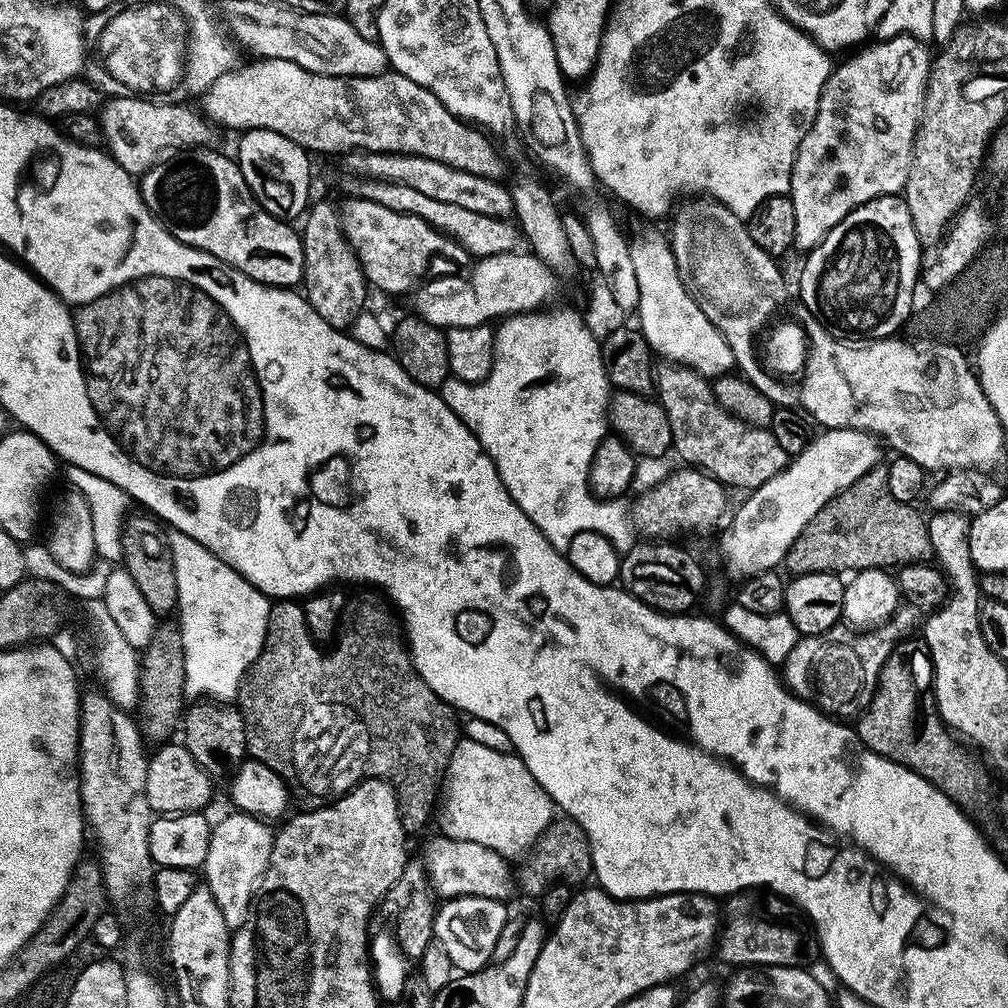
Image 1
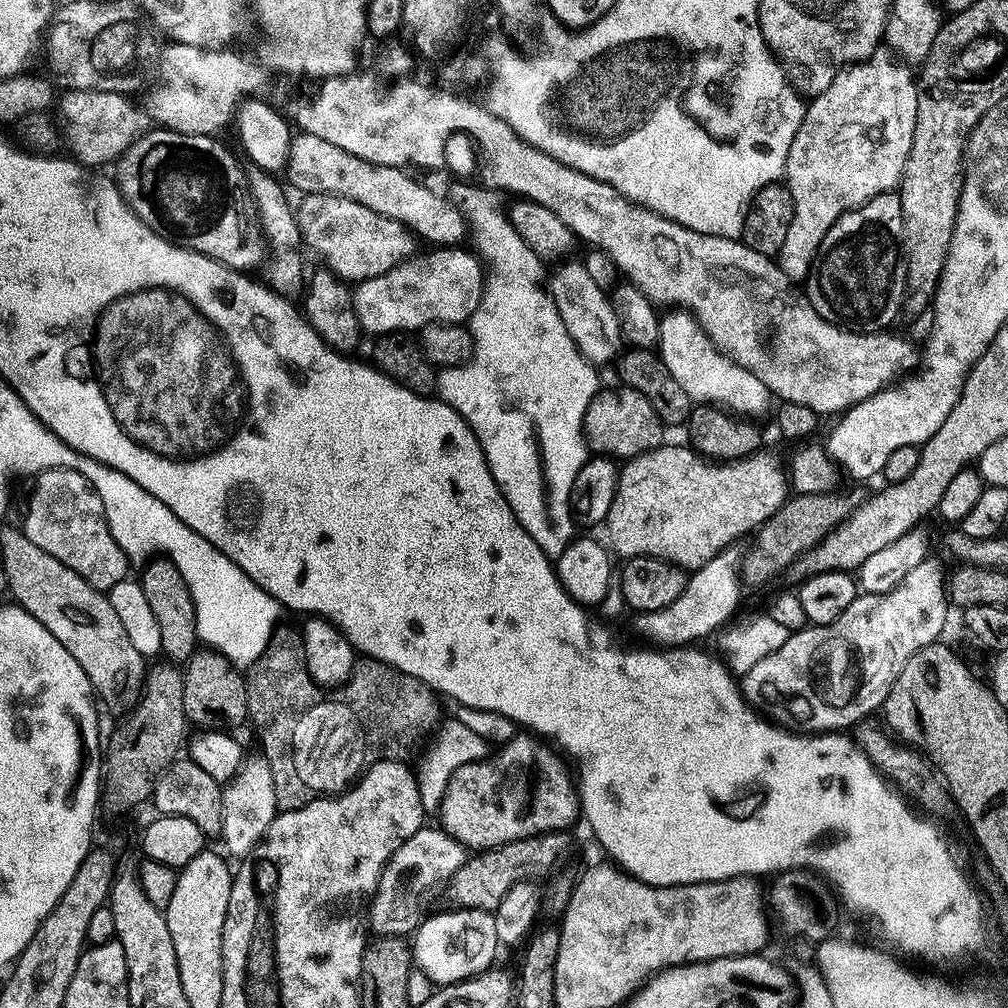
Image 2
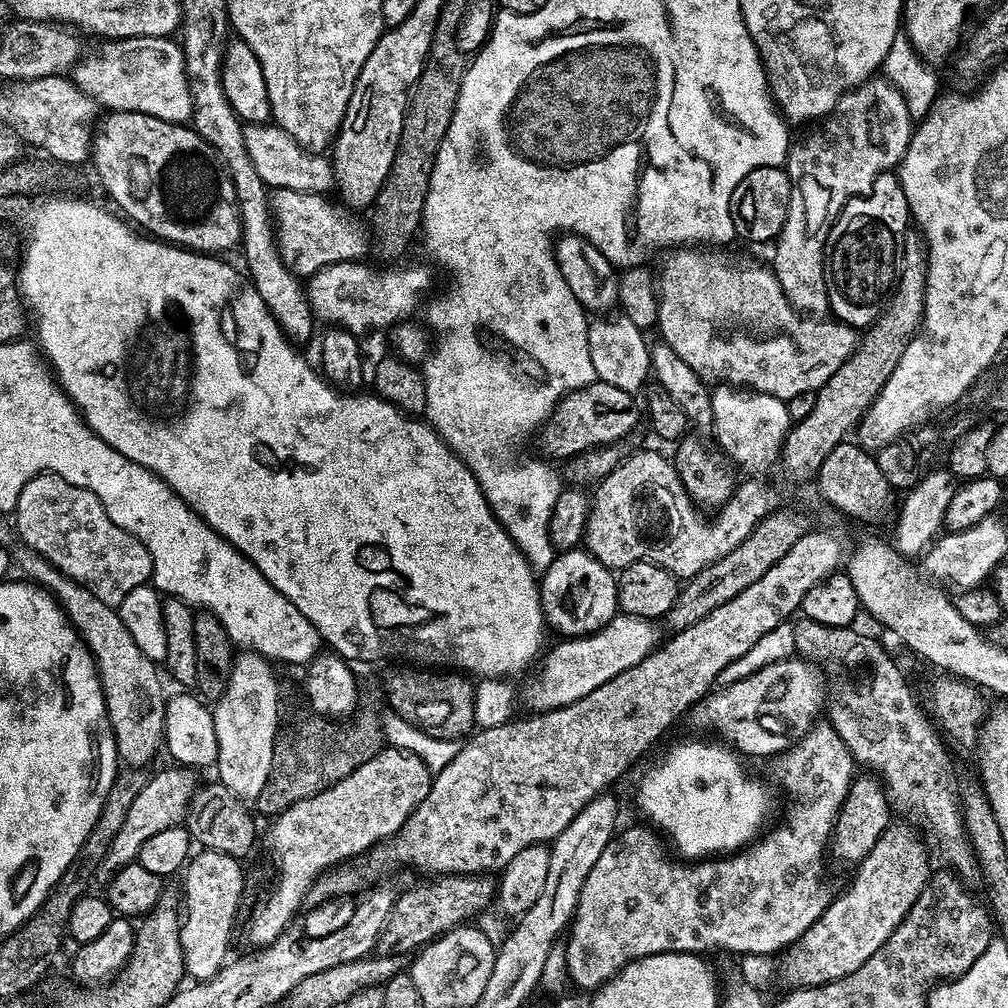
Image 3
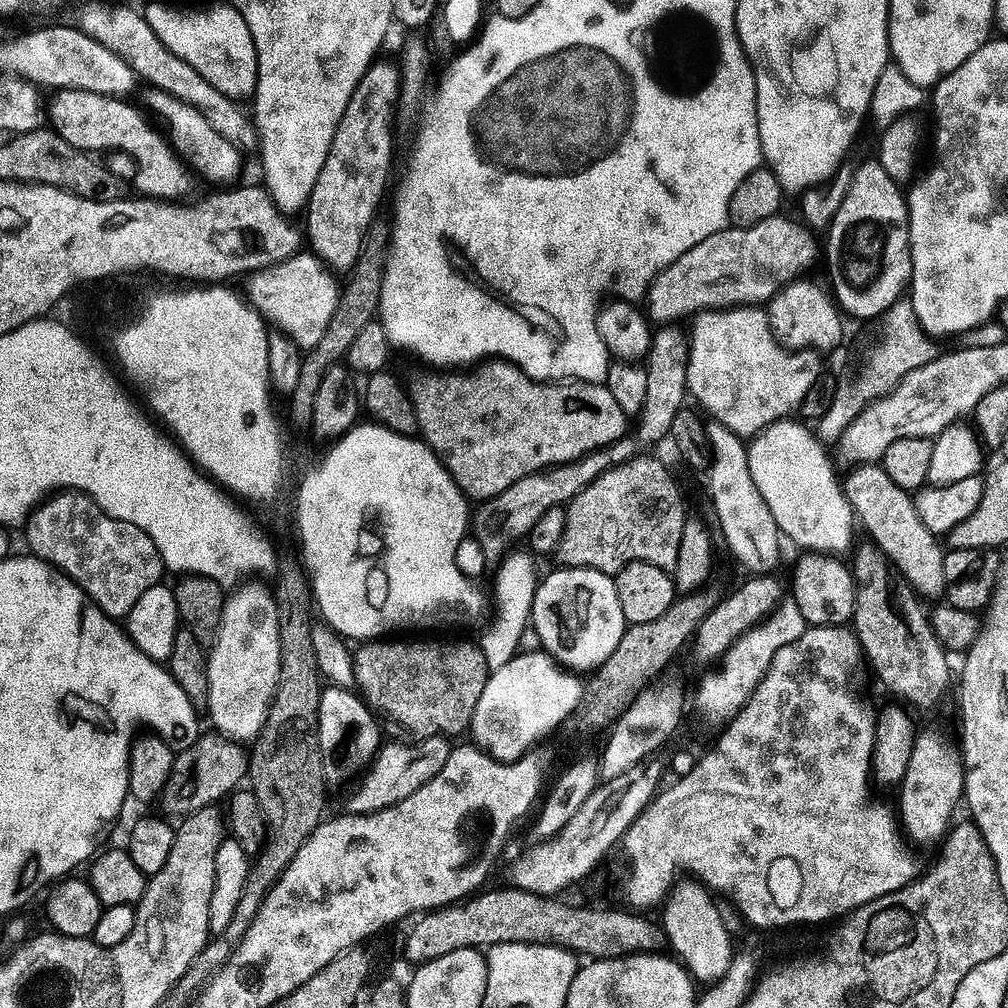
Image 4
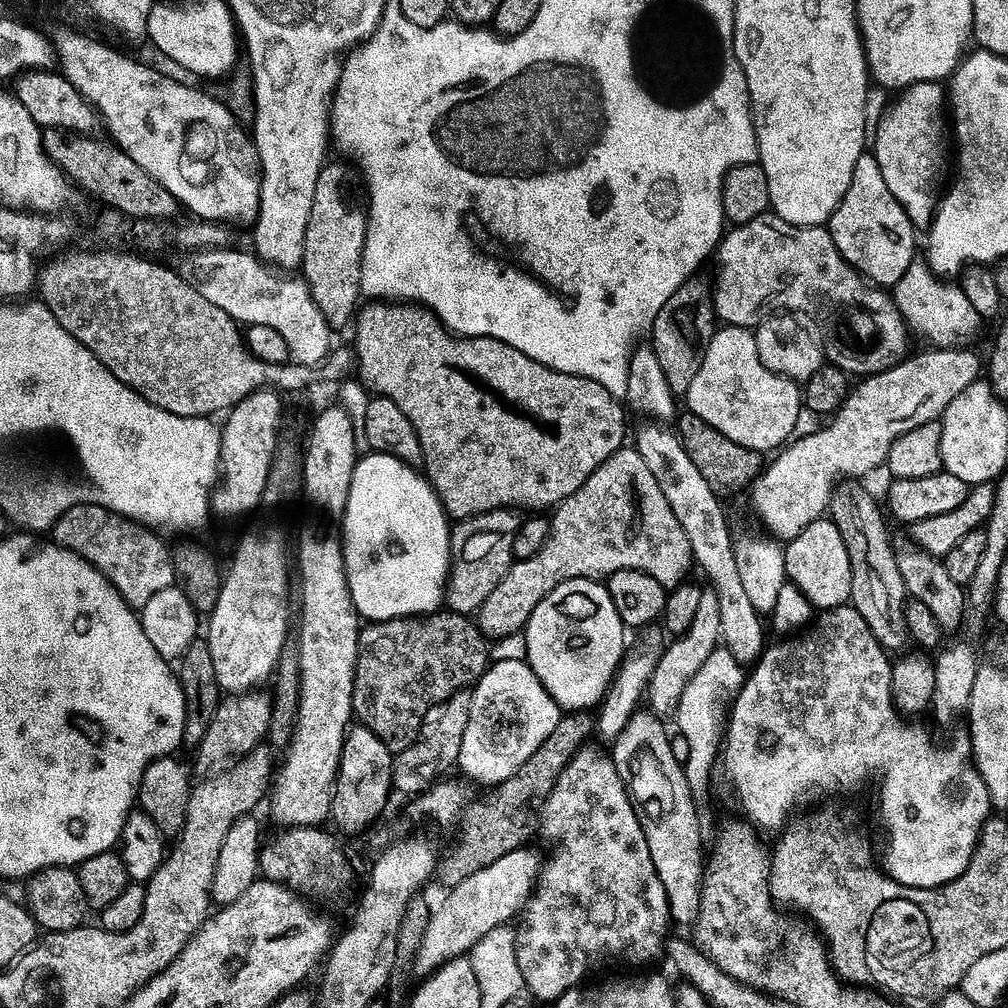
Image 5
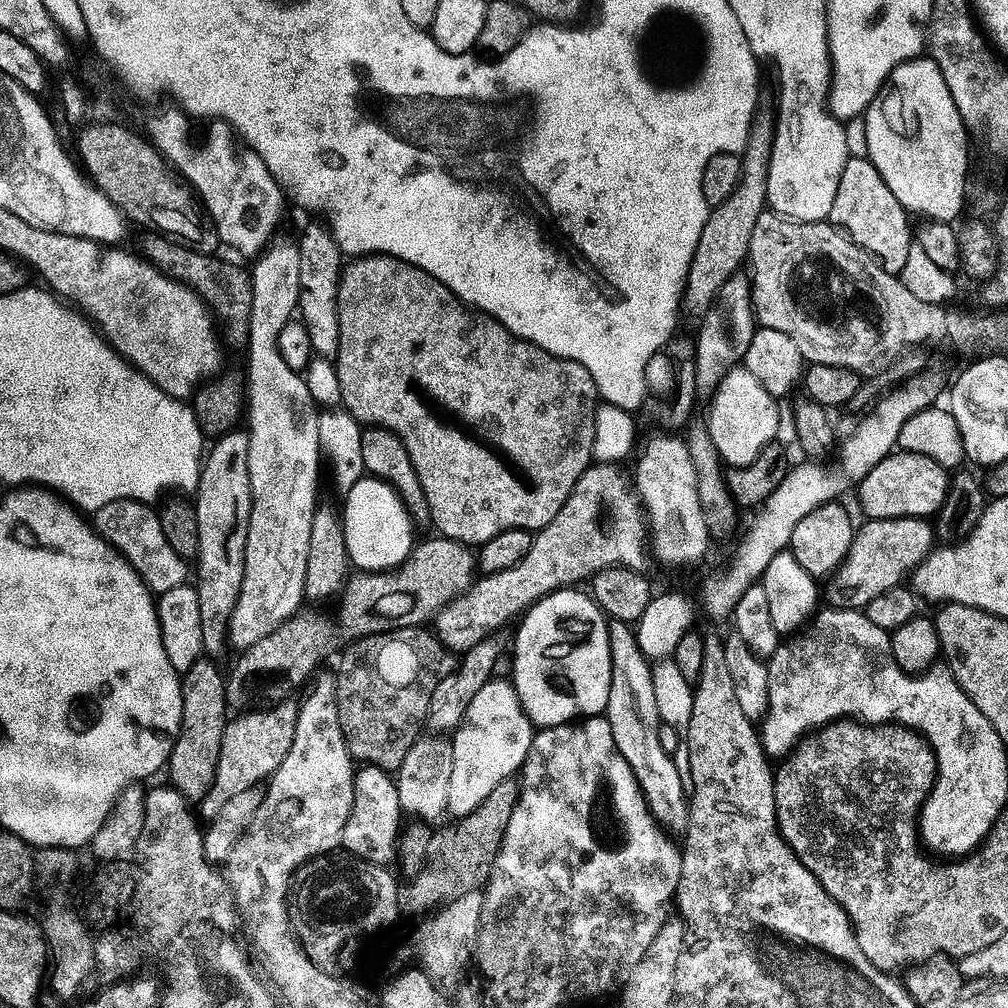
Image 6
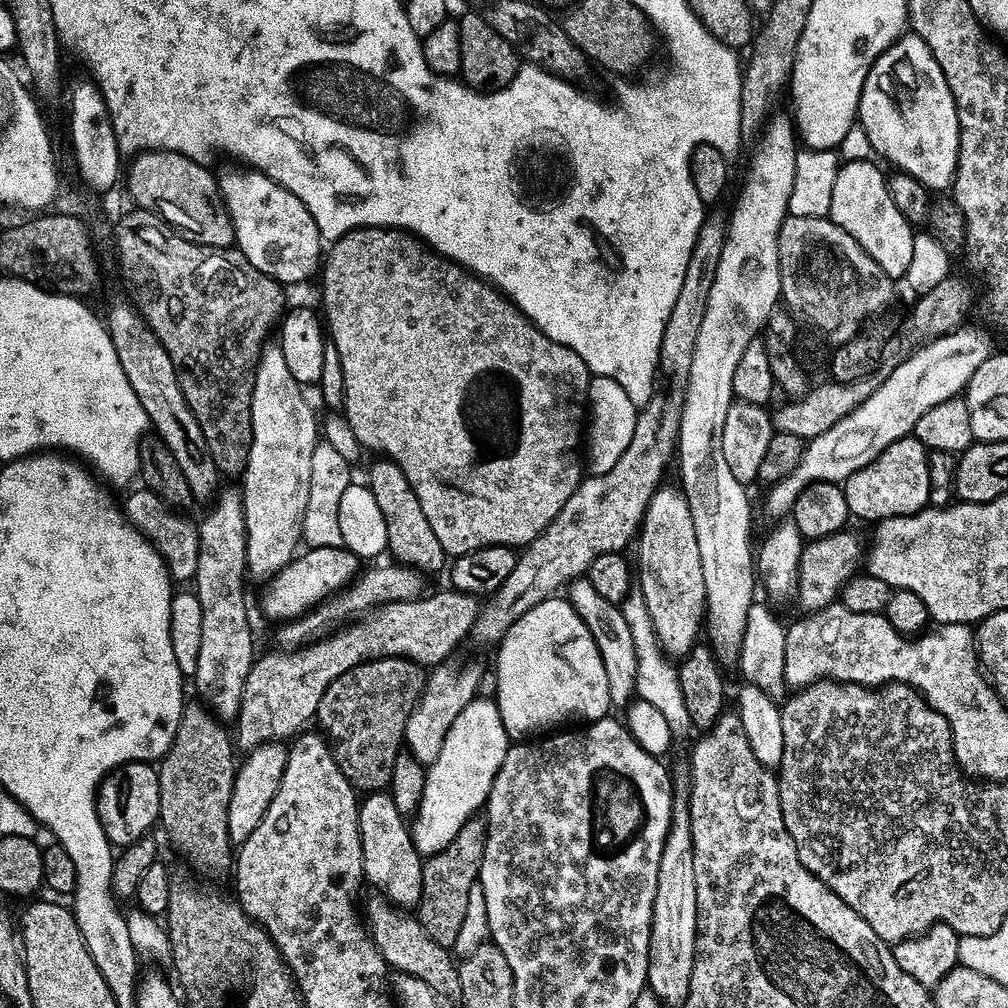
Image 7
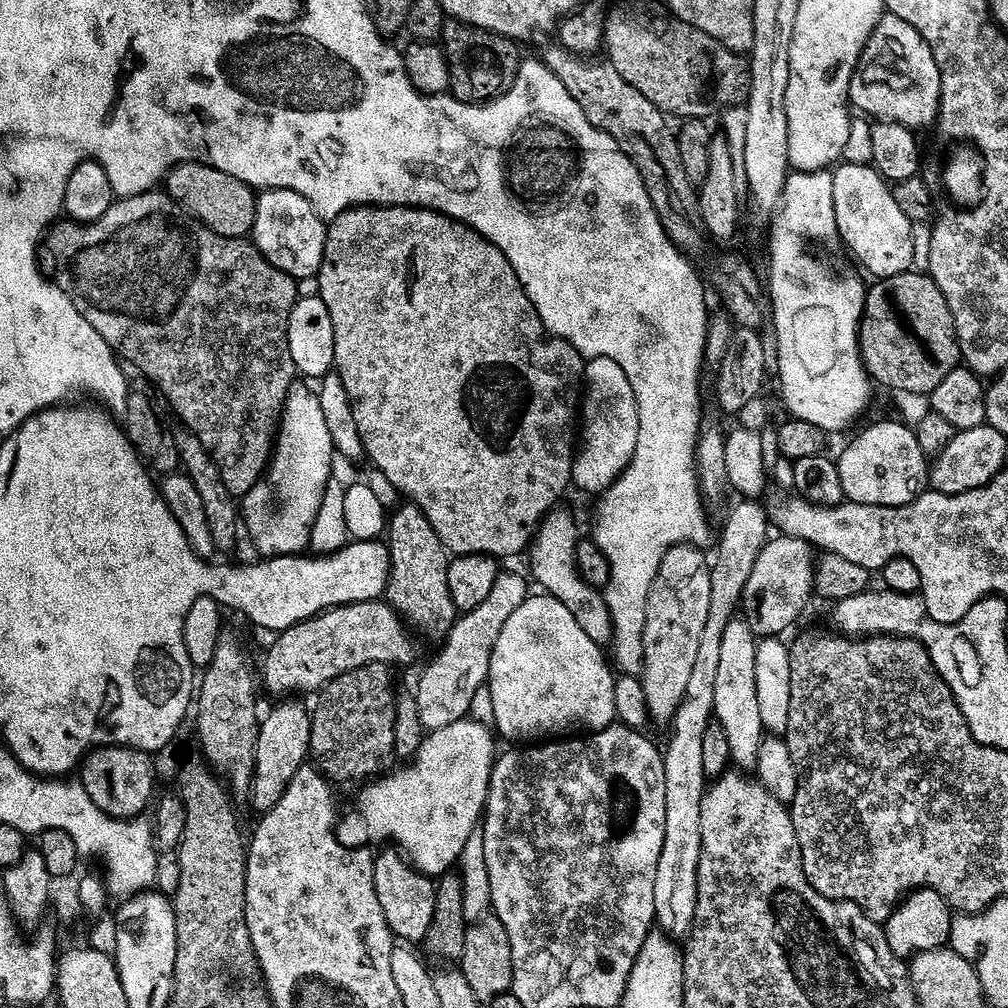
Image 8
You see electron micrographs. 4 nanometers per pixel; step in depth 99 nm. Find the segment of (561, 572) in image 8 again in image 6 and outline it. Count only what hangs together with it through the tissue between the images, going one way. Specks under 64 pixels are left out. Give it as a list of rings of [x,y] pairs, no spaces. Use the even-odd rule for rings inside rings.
[[[611,621],[609,623],[610,648],[611,648],[611,690],[610,702],[607,704],[605,717],[610,722],[611,729],[614,733],[614,742],[618,746],[619,753],[630,764],[634,770],[636,781],[647,798],[649,810],[655,817],[658,824],[663,829],[675,832],[684,832],[688,829],[689,824],[689,797],[688,790],[684,788],[686,784],[685,777],[677,768],[675,757],[662,746],[661,732],[664,723],[661,718],[661,711],[658,710],[658,700],[655,697],[654,684],[652,680],[651,663],[641,652],[637,633],[629,624]]]

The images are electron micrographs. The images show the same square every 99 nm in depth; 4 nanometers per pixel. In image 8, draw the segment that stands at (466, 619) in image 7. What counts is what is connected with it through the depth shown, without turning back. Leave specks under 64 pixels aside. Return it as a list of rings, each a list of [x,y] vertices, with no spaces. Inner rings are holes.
[[[367,600],[361,604],[343,604],[340,608],[329,608],[303,624],[296,624],[275,637],[272,649],[264,660],[264,684],[272,692],[319,693],[324,685],[350,670],[358,670],[371,664],[408,664],[416,656],[413,633],[406,627],[401,615],[387,602]]]

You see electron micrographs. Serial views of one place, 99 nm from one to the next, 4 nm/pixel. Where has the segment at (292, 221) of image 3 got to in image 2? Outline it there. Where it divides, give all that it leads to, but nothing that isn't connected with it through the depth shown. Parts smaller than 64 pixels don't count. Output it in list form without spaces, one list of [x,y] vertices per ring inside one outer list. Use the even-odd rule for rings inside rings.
[[[305,195],[298,204],[296,221],[300,223],[300,237],[304,239],[307,251],[321,256],[325,260],[327,271],[335,273],[341,280],[358,285],[370,278],[382,278],[382,274],[390,274],[398,266],[408,263],[417,255],[417,237],[405,224],[392,221],[382,214],[376,214],[366,206],[342,196],[311,196]]]

